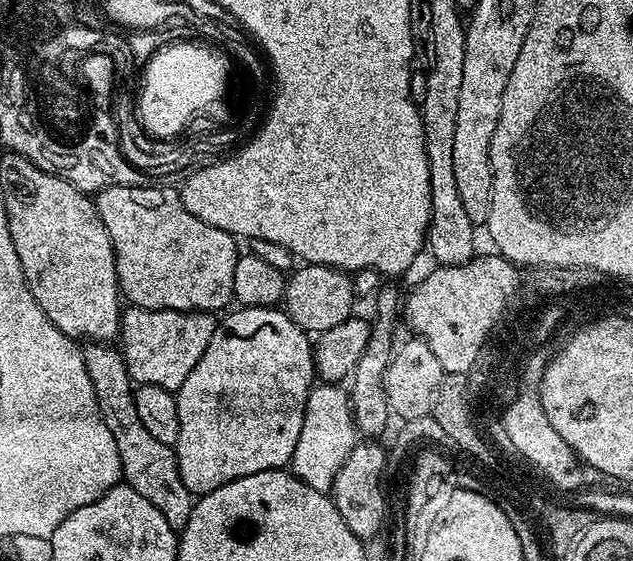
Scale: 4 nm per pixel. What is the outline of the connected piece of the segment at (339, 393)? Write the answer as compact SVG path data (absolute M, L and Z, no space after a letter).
M336 382L317 383L308 392L306 410L302 418L302 430L298 434L298 446L294 446L290 471L306 486L328 494L334 486L342 462L350 458L350 450L358 443L358 431L352 416L349 389Z

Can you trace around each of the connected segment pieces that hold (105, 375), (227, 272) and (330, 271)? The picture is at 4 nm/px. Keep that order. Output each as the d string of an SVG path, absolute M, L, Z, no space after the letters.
M88 342L83 345L84 361L86 362L86 374L90 374L90 386L94 386L94 398L100 411L102 422L106 422L106 430L114 437L114 446L118 446L118 458L120 459L120 475L123 483L129 484L142 498L147 498L153 506L170 522L170 526L182 530L188 521L188 515L192 513L194 497L190 490L186 490L186 482L180 480L178 466L176 465L176 449L173 445L157 442L146 431L146 425L138 419L138 410L134 406L134 381L128 376L128 367L123 355L116 352L104 342Z
M112 184L108 188L99 189L95 193L94 203L98 214L102 218L102 226L106 226L106 234L110 234L110 242L116 259L116 277L120 283L120 295L133 308L145 308L146 310L178 310L179 312L211 312L219 313L219 308L227 309L233 303L234 297L234 266L238 255L237 237L226 230L218 230L218 226L210 226L202 222L202 218L194 218L190 210L180 201L180 193L175 187L166 188L135 188L133 184Z
M304 264L297 267L287 277L284 286L283 311L306 333L319 334L334 330L334 326L350 319L353 315L352 307L358 304L352 279L349 273L341 272L339 268L321 264Z

